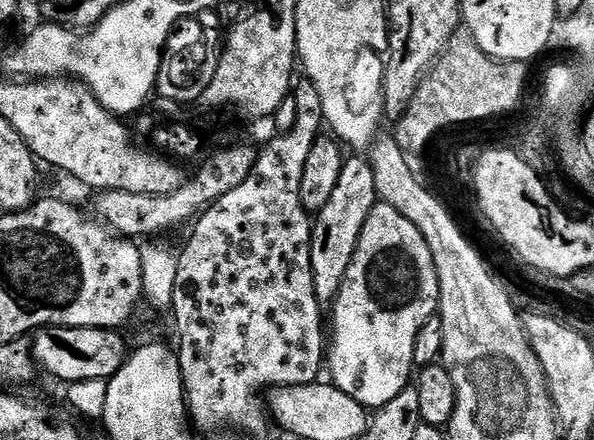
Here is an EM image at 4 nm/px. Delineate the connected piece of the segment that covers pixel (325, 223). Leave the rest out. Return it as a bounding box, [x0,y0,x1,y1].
[312,157,378,304]

